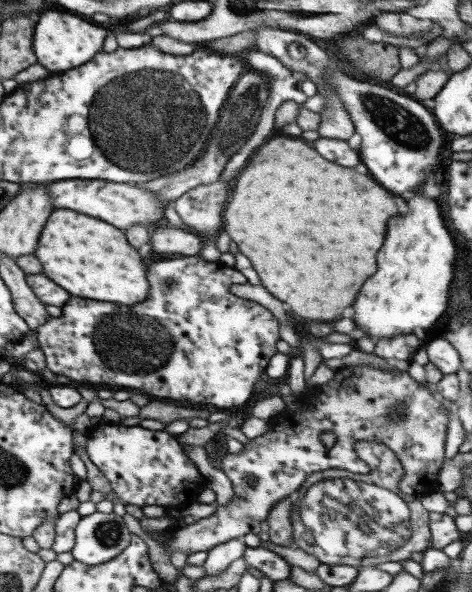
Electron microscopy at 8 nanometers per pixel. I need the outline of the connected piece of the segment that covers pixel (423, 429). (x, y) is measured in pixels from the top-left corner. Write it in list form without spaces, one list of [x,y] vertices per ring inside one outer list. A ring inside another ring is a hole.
[[[366,365],[340,366],[335,367],[331,380],[315,385],[313,388],[307,388],[297,397],[299,405],[297,410],[284,408],[277,416],[267,420],[267,433],[245,443],[240,453],[225,455],[221,461],[220,470],[231,482],[231,490],[233,490],[231,500],[225,503],[225,506],[217,505],[211,515],[170,532],[170,537],[165,541],[167,547],[164,547],[167,552],[179,551],[187,555],[200,550],[207,552],[210,548],[234,537],[242,538],[247,532],[257,533],[259,524],[265,520],[271,507],[278,500],[295,492],[311,473],[339,469],[353,474],[367,474],[369,467],[357,457],[353,449],[353,444],[359,440],[376,440],[397,454],[404,470],[399,482],[401,492],[419,498],[434,491],[437,472],[444,460],[443,446],[445,446],[448,410],[441,403],[442,398],[422,386],[415,374],[410,375],[406,371],[389,371]],[[397,404],[401,406],[401,416],[397,420],[391,420],[389,410]],[[326,432],[331,432],[337,437],[329,449],[323,447],[319,441],[319,435]]]

